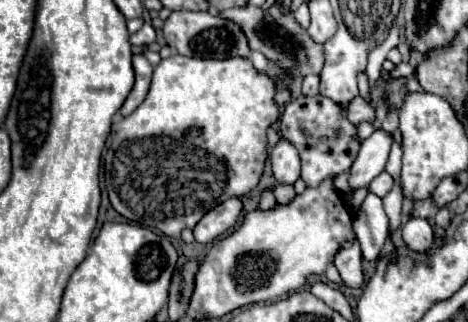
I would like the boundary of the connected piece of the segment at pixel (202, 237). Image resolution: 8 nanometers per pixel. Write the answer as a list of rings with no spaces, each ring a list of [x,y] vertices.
[[[231,198],[229,202],[223,202],[221,206],[209,210],[209,214],[205,214],[201,218],[201,222],[197,222],[197,226],[193,228],[195,240],[197,242],[211,242],[217,236],[225,234],[229,228],[233,228],[237,224],[237,218],[243,210],[243,204],[239,198]]]

